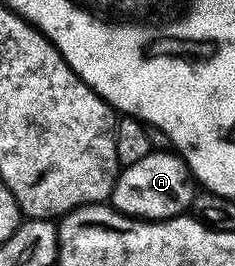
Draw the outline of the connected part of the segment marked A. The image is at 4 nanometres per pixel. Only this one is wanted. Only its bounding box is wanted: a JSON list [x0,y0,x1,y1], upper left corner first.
[109,150,197,220]

